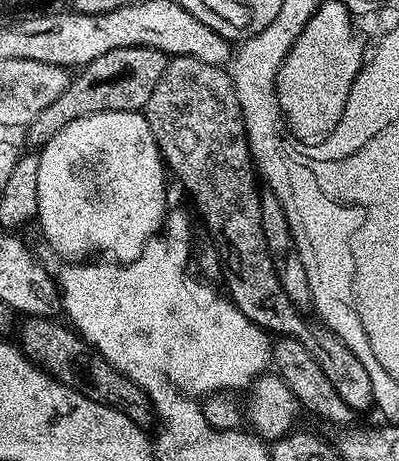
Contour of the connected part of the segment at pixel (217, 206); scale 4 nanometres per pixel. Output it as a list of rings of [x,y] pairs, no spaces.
[[[172,56],[157,87],[153,87],[153,95],[149,95],[145,116],[166,168],[173,174],[174,180],[176,177],[191,192],[199,207],[199,213],[203,216],[212,239],[215,240],[212,241],[214,248],[221,251],[221,269],[225,277],[227,273],[226,292],[234,305],[254,325],[267,330],[268,334],[292,337],[301,342],[305,351],[309,351],[309,355],[317,359],[317,367],[325,371],[325,376],[328,377],[329,383],[333,383],[337,395],[341,395],[341,399],[345,399],[345,403],[349,403],[351,409],[370,410],[375,400],[373,383],[369,383],[365,366],[357,360],[353,351],[349,351],[349,347],[345,347],[345,343],[341,343],[341,339],[337,339],[337,335],[333,335],[333,331],[329,331],[318,320],[310,321],[307,315],[297,311],[289,295],[283,293],[281,283],[277,279],[273,259],[269,259],[269,251],[265,247],[265,231],[261,231],[261,185],[257,180],[257,170],[252,161],[245,123],[230,72],[213,63],[201,63],[201,59]]]

